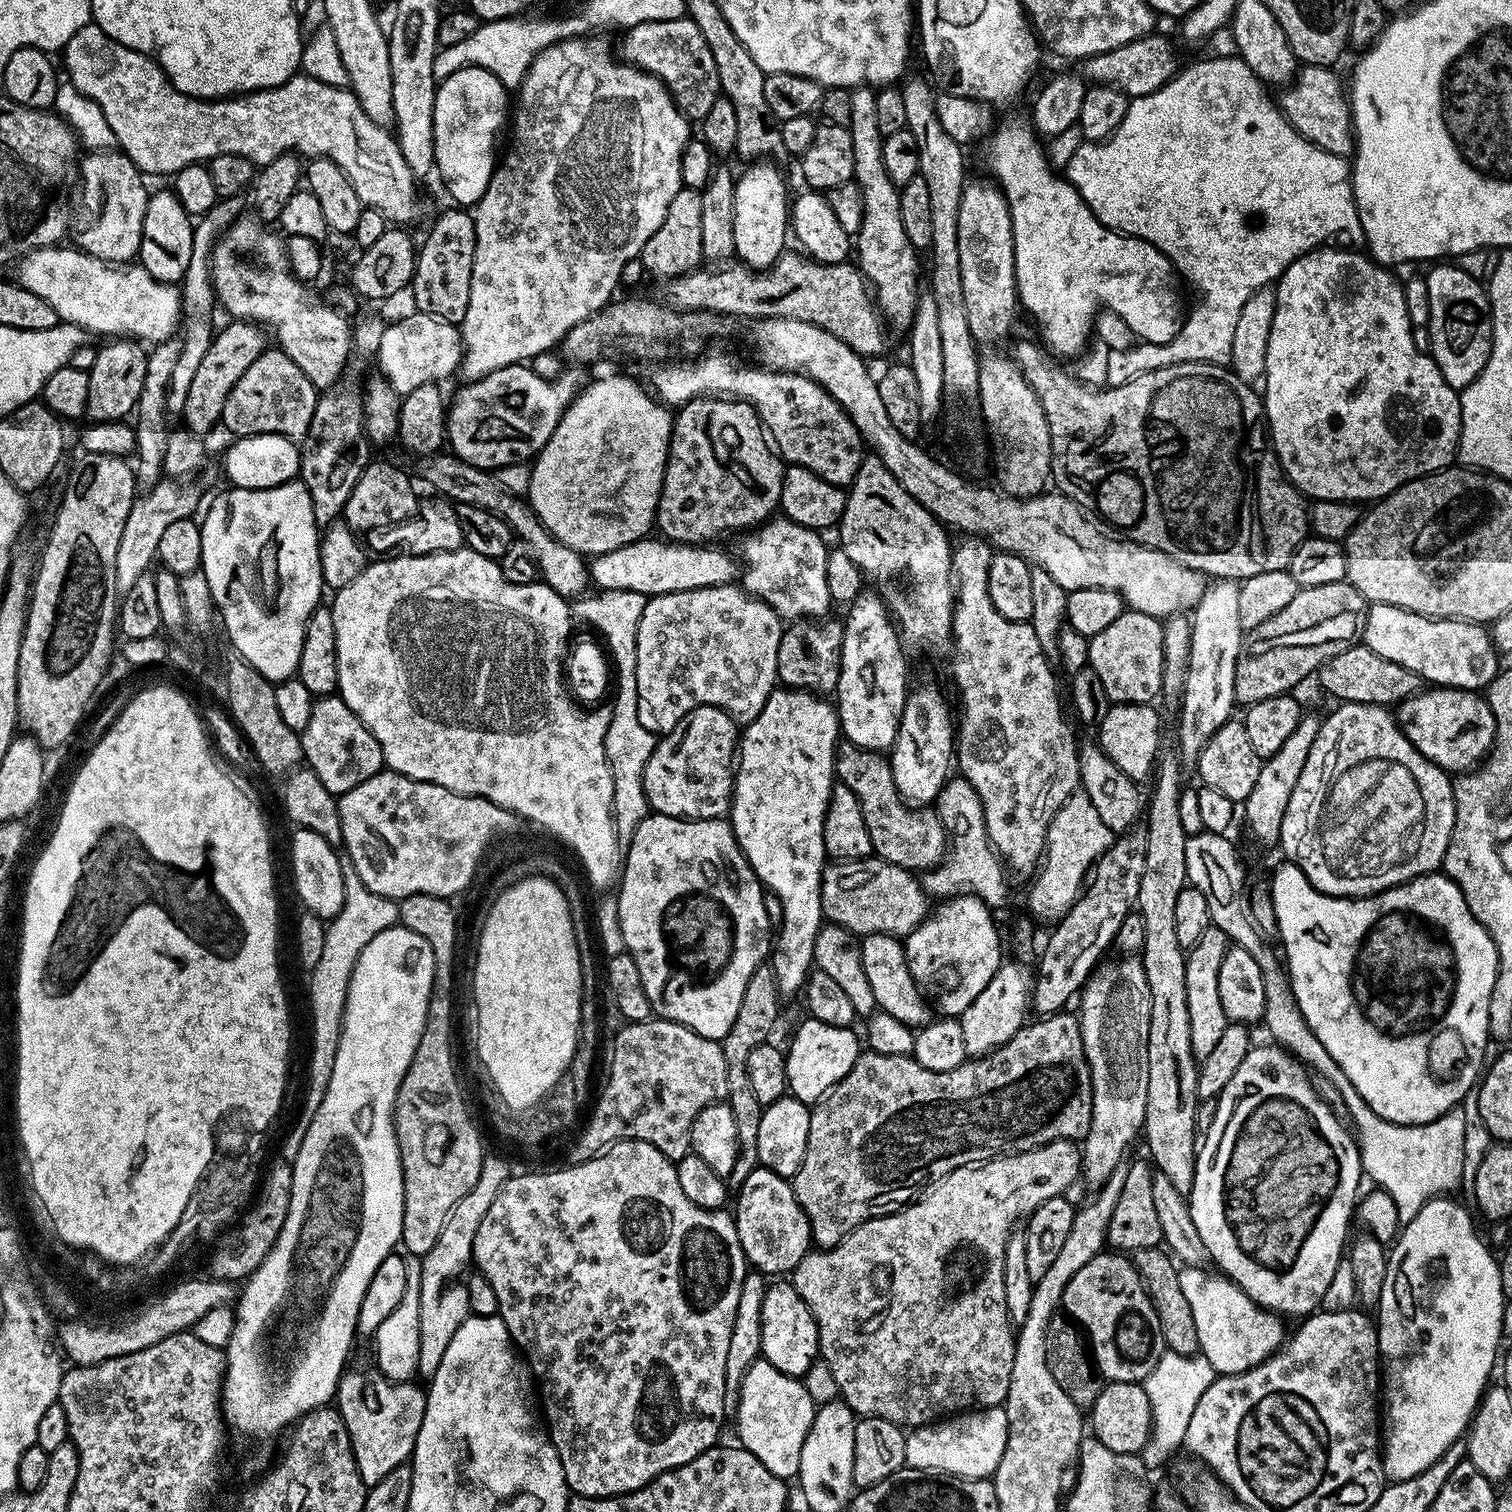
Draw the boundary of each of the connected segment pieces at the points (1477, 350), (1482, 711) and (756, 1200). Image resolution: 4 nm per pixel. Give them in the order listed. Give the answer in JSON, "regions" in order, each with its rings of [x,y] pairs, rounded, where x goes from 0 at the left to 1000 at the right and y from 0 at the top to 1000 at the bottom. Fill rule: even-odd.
{"regions":[[[[952,173],[943,180],[944,191],[946,192],[946,210],[943,215],[944,225],[947,227],[946,235],[951,242],[954,250],[960,257],[968,258],[980,247],[987,231],[987,204],[984,201],[984,194],[981,187],[979,188],[968,177],[962,177],[962,174]]],[[[944,454],[927,464],[922,473],[932,491],[958,512],[976,509],[989,491],[989,476],[983,462],[976,456]]],[[[501,771],[486,789],[485,796],[486,794],[485,806],[493,833],[499,841],[511,845],[515,845],[515,841],[523,842],[538,825],[534,806],[530,798],[528,798],[528,792],[525,792],[523,782],[507,772]]]]}

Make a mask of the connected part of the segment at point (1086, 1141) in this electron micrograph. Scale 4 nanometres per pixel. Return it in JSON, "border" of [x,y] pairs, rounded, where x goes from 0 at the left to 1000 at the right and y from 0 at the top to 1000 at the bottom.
{"border":[[[746,631],[743,634],[738,634],[741,635],[733,635],[731,634],[729,636],[728,636],[725,638],[722,646],[720,646],[720,649],[717,651],[716,655],[714,657],[713,662],[714,661],[714,669],[713,669],[713,674],[714,675],[714,683],[716,684],[716,692],[717,692],[717,696],[720,700],[720,704],[721,705],[721,710],[722,711],[722,739],[721,739],[721,747],[717,751],[716,755],[716,780],[718,784],[718,782],[722,785],[722,787],[727,787],[734,779],[735,776],[737,776],[738,772],[741,771],[744,767],[743,763],[746,761],[746,758],[748,757],[749,753],[752,753],[752,751],[755,749],[755,747],[757,745],[757,737],[758,737],[758,718],[761,716],[761,705],[759,704],[759,687],[761,687],[761,652],[758,649],[758,644],[757,644],[757,638],[751,632]]]}

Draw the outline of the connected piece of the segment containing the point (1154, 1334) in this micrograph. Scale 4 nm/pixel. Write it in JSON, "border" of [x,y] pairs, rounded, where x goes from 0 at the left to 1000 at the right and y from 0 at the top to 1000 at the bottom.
{"border":[[[730,827],[721,833],[718,837],[716,837],[708,845],[708,848],[704,852],[702,865],[718,882],[718,886],[721,890],[721,896],[731,913],[737,915],[739,914],[753,915],[759,911],[761,906],[763,906],[763,903],[769,896],[770,886],[767,884],[767,875],[762,860],[757,853],[757,849],[753,843],[751,835],[745,830]]]}

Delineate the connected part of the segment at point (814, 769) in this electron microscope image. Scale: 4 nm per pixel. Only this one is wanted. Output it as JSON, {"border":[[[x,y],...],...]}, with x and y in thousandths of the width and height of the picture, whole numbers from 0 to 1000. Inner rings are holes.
{"border":[[[514,454],[509,459],[509,462],[507,462],[507,467],[504,467],[504,472],[501,472],[501,475],[494,477],[488,487],[488,505],[485,508],[483,544],[488,560],[491,562],[492,567],[496,570],[496,573],[499,575],[499,578],[502,581],[503,585],[517,595],[519,608],[515,613],[516,620],[514,622],[513,620],[512,624],[509,627],[509,637],[513,645],[515,655],[517,659],[519,660],[525,658],[526,656],[527,658],[531,654],[536,644],[538,642],[538,620],[542,617],[544,609],[545,608],[545,603],[544,602],[544,597],[542,596],[542,581],[545,577],[546,571],[546,564],[545,563],[545,539],[548,535],[548,528],[550,524],[550,519],[553,512],[553,493],[557,487],[554,469],[550,465],[548,466],[545,463],[547,462],[536,458],[528,458],[526,455]]]}

